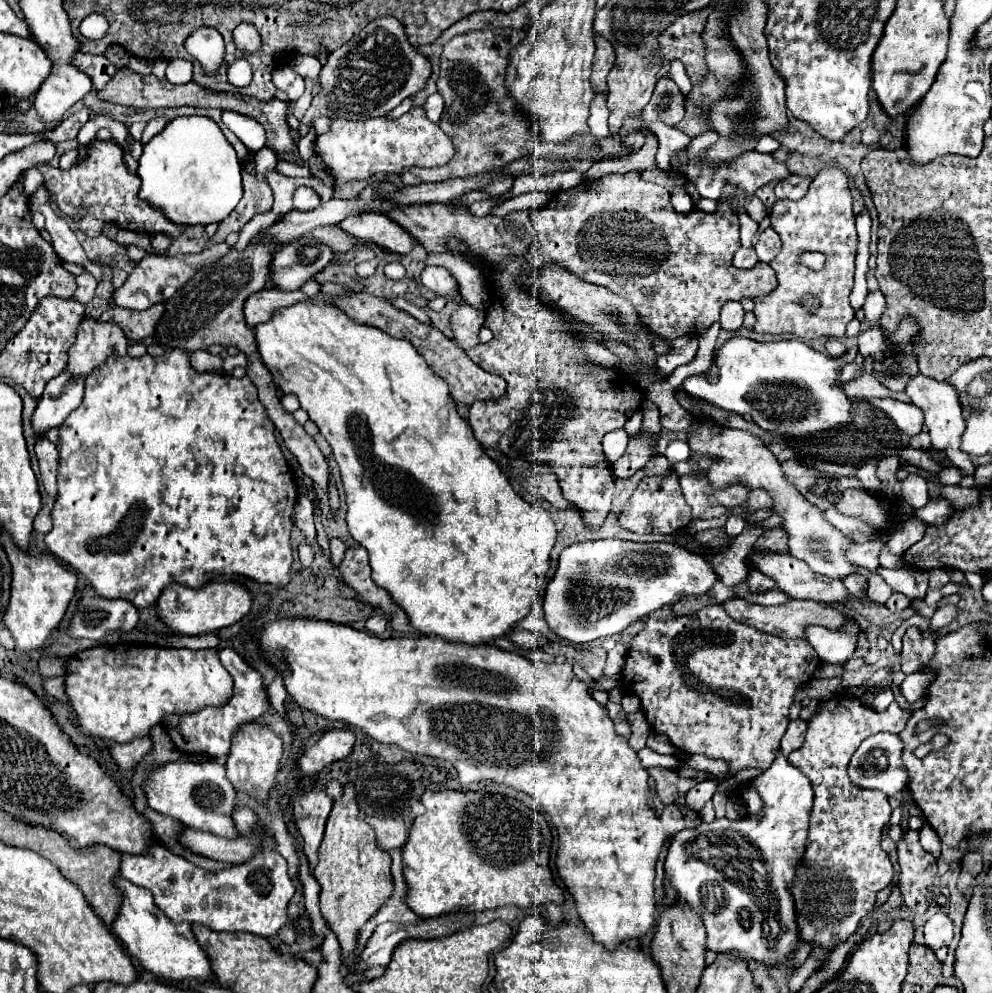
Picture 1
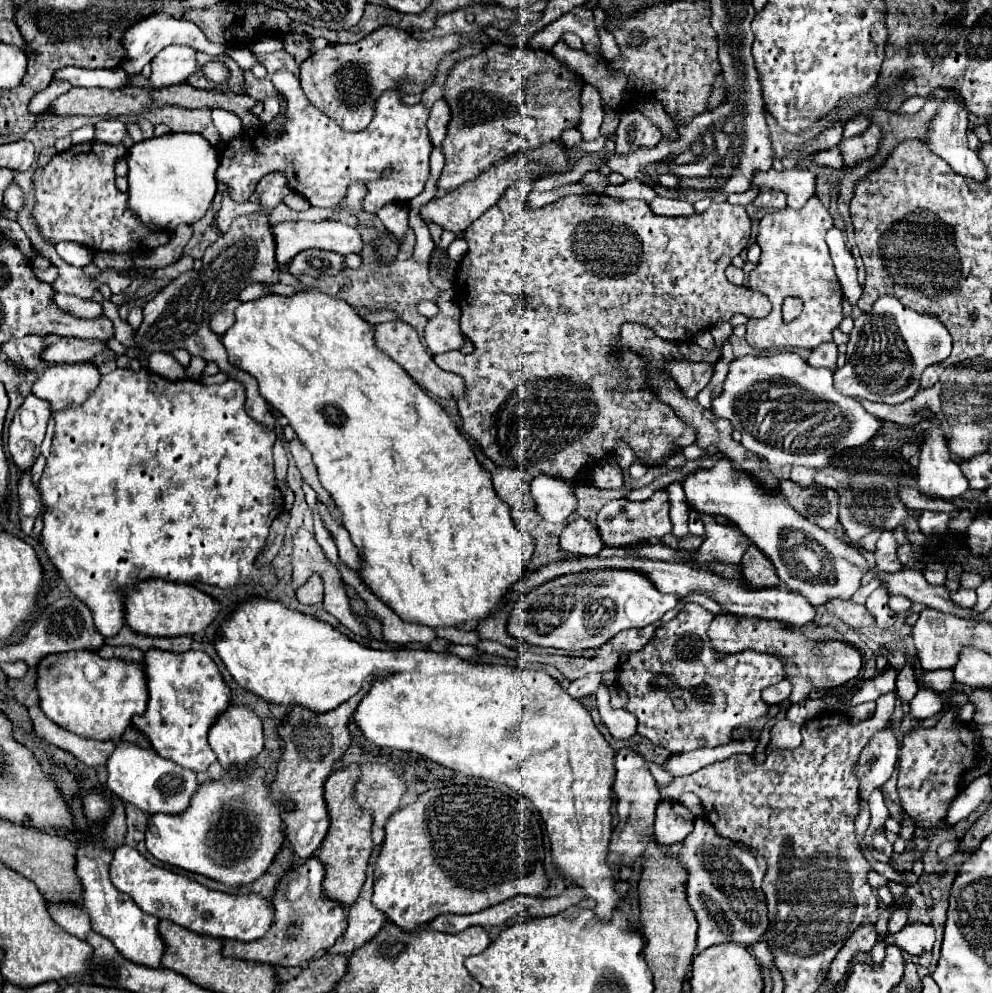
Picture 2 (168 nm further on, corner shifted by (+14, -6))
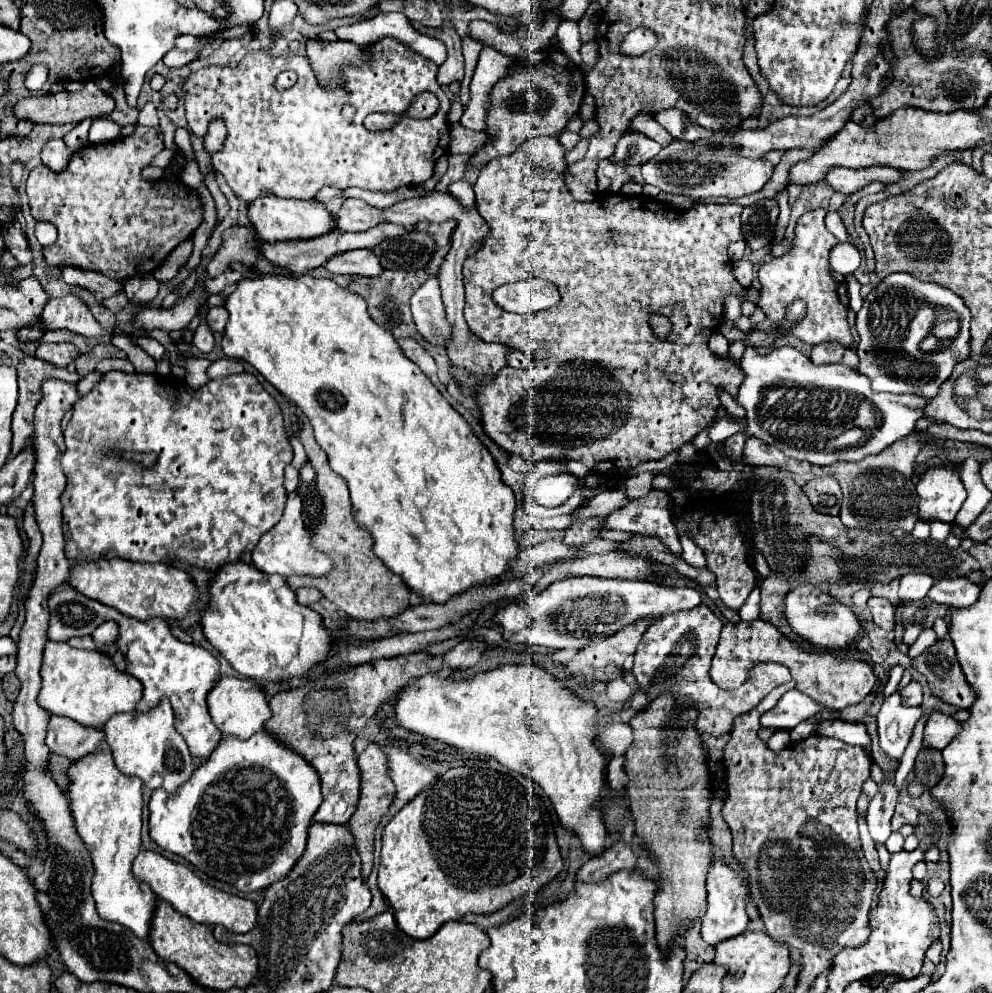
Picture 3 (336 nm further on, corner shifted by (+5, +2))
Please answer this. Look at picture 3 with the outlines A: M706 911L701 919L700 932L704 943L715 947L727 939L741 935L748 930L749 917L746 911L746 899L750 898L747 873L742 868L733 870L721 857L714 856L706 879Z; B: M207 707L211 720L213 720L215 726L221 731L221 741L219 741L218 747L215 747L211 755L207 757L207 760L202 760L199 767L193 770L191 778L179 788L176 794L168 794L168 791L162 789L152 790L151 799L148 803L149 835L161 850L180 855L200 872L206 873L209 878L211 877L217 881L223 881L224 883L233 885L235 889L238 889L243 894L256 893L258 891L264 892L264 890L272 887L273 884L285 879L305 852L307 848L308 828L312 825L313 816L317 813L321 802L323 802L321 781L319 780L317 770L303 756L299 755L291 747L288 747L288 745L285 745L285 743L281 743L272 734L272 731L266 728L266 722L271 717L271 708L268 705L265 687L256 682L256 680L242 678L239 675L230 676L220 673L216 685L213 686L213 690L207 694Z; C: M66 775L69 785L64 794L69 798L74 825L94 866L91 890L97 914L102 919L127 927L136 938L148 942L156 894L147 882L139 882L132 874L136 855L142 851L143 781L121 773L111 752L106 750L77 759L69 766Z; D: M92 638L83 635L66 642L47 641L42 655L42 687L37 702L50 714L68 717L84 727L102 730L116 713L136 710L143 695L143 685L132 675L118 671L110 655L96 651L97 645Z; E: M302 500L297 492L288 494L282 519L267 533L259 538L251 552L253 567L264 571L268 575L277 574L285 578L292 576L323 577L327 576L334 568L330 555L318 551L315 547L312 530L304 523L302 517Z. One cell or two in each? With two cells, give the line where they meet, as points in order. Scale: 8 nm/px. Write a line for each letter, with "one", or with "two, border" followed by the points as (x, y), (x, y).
A: one
B: two, border (265, 728), (248, 738), (241, 739), (231, 735), (222, 736)
C: one
D: two, border (65, 642), (76, 648), (92, 649), (95, 651)
E: one

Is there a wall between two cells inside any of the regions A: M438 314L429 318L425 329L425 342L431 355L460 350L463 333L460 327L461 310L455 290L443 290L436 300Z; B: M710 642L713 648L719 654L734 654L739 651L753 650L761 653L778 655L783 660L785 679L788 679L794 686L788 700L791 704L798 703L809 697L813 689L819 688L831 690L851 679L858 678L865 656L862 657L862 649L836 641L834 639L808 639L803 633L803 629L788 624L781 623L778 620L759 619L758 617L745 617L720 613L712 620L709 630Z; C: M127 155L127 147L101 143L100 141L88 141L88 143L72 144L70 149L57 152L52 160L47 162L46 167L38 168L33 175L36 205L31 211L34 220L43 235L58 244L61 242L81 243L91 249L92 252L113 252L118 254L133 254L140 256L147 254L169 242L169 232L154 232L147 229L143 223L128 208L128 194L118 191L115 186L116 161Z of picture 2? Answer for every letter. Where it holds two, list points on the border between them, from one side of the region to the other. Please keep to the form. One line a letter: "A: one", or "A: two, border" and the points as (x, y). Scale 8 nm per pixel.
A: one
B: one
C: one

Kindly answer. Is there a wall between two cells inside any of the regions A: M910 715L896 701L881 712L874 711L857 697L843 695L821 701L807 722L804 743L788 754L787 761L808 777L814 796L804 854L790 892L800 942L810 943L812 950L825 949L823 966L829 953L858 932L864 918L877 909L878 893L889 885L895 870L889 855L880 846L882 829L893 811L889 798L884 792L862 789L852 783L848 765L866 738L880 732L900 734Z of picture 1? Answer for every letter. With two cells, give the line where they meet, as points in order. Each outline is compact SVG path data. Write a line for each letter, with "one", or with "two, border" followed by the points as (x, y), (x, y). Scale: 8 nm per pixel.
A: one

